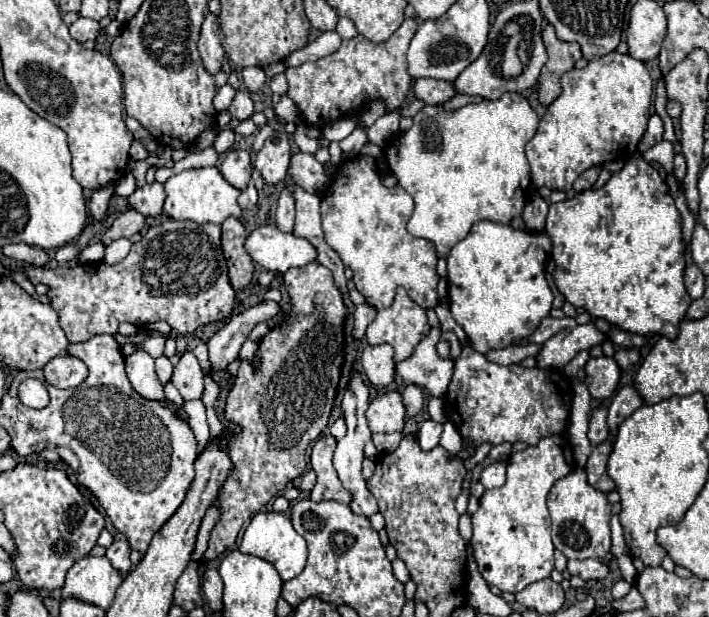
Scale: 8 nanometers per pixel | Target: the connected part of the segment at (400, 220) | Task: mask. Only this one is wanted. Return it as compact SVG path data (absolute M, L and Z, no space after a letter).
M357 155L347 159L337 165L337 171L343 173L343 177L331 179L323 193L321 219L325 241L337 251L341 261L351 267L357 291L377 309L385 309L393 303L397 287L403 287L419 307L435 307L439 303L437 253L433 243L417 239L405 229L413 213L411 195L401 187L387 189L381 183L375 171L375 159L371 157Z

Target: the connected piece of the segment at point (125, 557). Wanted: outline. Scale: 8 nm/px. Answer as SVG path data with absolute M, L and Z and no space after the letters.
M117 539L105 553L105 557L113 563L115 569L119 569L121 573L127 573L131 569L131 559L129 559L131 547L127 539Z

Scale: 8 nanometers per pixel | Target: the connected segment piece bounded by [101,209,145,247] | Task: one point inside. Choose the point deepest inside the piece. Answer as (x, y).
(128, 223)

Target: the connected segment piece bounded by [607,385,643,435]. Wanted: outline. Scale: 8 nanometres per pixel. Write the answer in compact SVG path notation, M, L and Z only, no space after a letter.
M623 385L617 395L613 397L613 403L609 407L609 429L611 429L611 435L615 435L619 423L629 417L635 409L639 409L643 405L643 399L639 395L639 391L635 389L635 385Z

